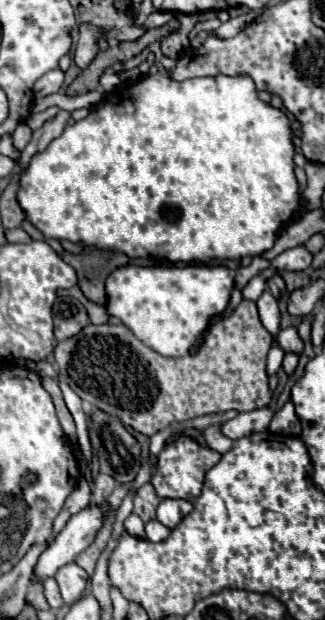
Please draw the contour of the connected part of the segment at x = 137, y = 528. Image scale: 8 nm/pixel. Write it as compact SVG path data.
M132 513L132 515L124 521L124 527L126 527L128 533L132 533L134 537L144 537L144 523L142 523L142 519L140 519L136 513Z

